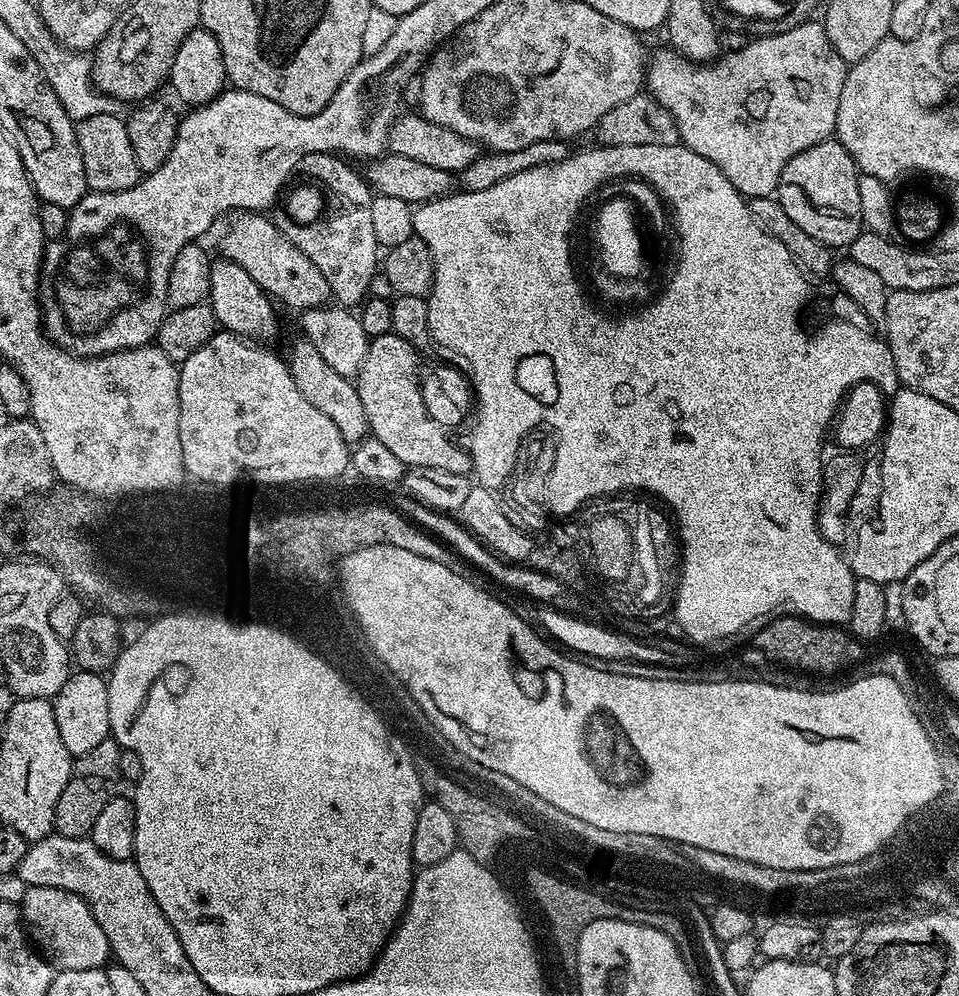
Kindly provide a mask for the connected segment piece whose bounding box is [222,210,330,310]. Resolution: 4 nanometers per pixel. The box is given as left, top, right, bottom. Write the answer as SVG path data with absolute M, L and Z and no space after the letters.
M244 210L235 217L236 221L228 228L224 236L223 259L234 262L254 278L260 291L267 294L273 301L281 300L295 310L319 308L327 305L330 291L326 278L322 278L322 270L294 246L278 230L275 219L266 217L256 210Z

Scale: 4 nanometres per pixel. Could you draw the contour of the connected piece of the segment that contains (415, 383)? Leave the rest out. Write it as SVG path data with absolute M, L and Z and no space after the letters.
M373 336L368 341L366 362L362 362L359 376L354 383L366 406L366 418L371 435L382 446L386 446L408 468L433 468L446 470L449 474L468 476L472 472L472 457L467 451L455 448L448 441L441 425L424 412L420 378L422 375L422 356L393 336Z

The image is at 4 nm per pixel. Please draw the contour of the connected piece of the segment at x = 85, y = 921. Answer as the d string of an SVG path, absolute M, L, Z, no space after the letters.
M54 886L25 887L23 891L24 897L18 900L18 907L26 935L53 969L62 972L94 970L109 963L110 949L106 934L102 926L98 926L88 903L78 894Z

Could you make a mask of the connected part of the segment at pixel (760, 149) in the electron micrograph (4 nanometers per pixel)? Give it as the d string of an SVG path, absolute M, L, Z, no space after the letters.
M808 23L784 34L747 42L745 48L729 56L721 55L710 66L693 63L673 50L660 52L647 65L646 88L652 99L676 119L684 147L714 162L741 196L751 198L772 196L779 189L780 175L790 158L802 154L802 150L810 150L810 146L833 139L838 102L849 65L830 46L823 23Z

